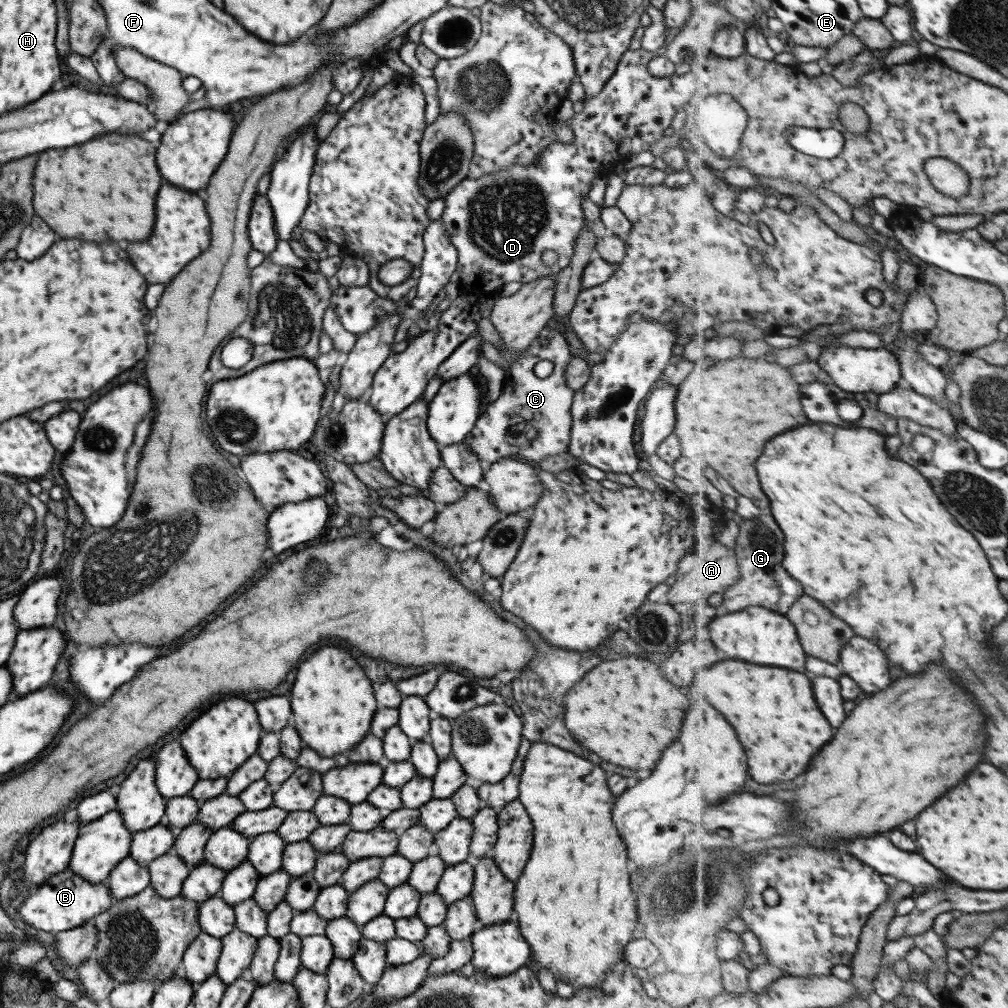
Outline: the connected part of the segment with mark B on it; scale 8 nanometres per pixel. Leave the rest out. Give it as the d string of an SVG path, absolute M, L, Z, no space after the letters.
M67 868L35 887L34 894L20 903L18 911L28 927L49 933L59 933L83 926L85 922L107 910L112 903L113 898L106 883L91 884Z

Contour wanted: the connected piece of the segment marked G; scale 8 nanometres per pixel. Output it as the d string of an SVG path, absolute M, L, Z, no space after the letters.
M761 514L750 521L742 519L737 542L735 549L742 577L739 583L724 592L723 604L716 613L723 613L723 610L737 612L747 606L767 606L768 609L779 610L785 614L803 596L803 586L795 578L791 578L791 574L783 568L785 558L783 530L779 528L773 516Z

